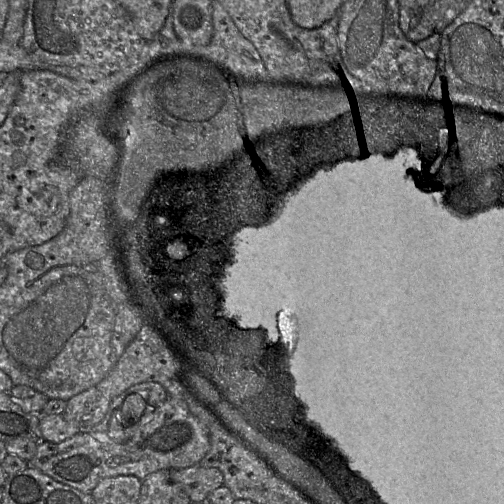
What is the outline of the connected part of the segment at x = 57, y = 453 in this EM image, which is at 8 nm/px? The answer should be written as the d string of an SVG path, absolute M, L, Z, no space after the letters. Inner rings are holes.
M178 399L167 400L144 416L132 436L121 443L101 433L78 432L60 443L38 440L35 456L29 467L41 470L58 482L90 493L104 478L133 475L144 479L159 470L173 470L198 464L210 448L209 433Z

